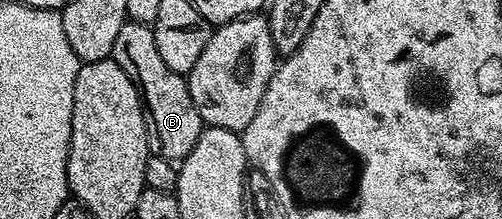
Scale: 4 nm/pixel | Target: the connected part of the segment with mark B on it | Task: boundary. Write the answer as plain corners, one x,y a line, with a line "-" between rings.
128,20
121,32
117,32
110,58
139,89
139,96
143,100
143,115
147,121
148,151
156,158
186,158
203,135
205,124
197,112
197,104
193,104
193,96
189,96
186,77
173,72
173,68
161,60
154,29
148,23

